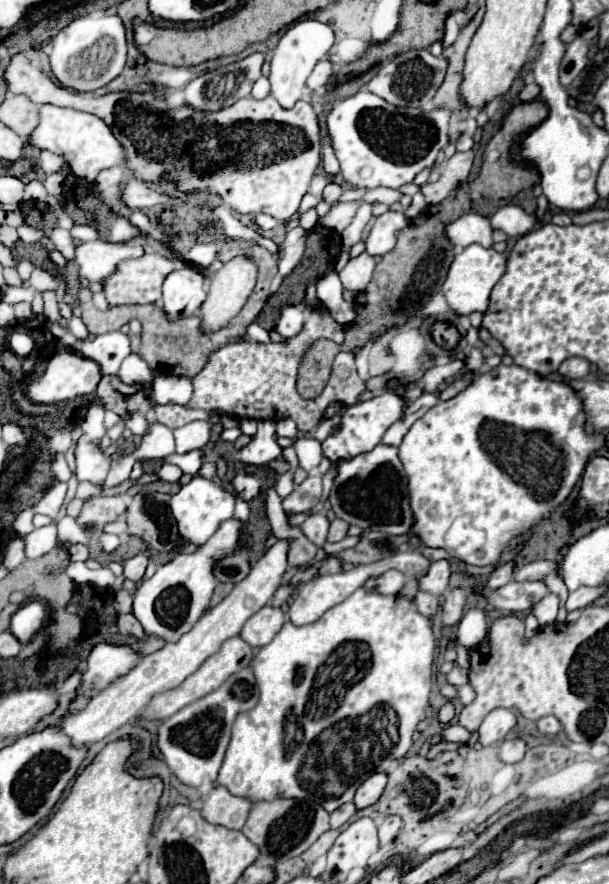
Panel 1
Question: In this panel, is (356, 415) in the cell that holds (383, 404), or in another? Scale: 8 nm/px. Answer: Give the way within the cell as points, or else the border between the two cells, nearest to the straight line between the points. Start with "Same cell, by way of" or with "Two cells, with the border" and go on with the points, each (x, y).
Same cell, by way of (369, 408)

